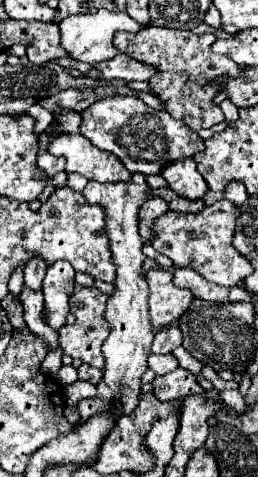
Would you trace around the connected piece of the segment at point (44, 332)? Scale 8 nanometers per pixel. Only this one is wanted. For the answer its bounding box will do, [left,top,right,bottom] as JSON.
[19,287,59,351]

